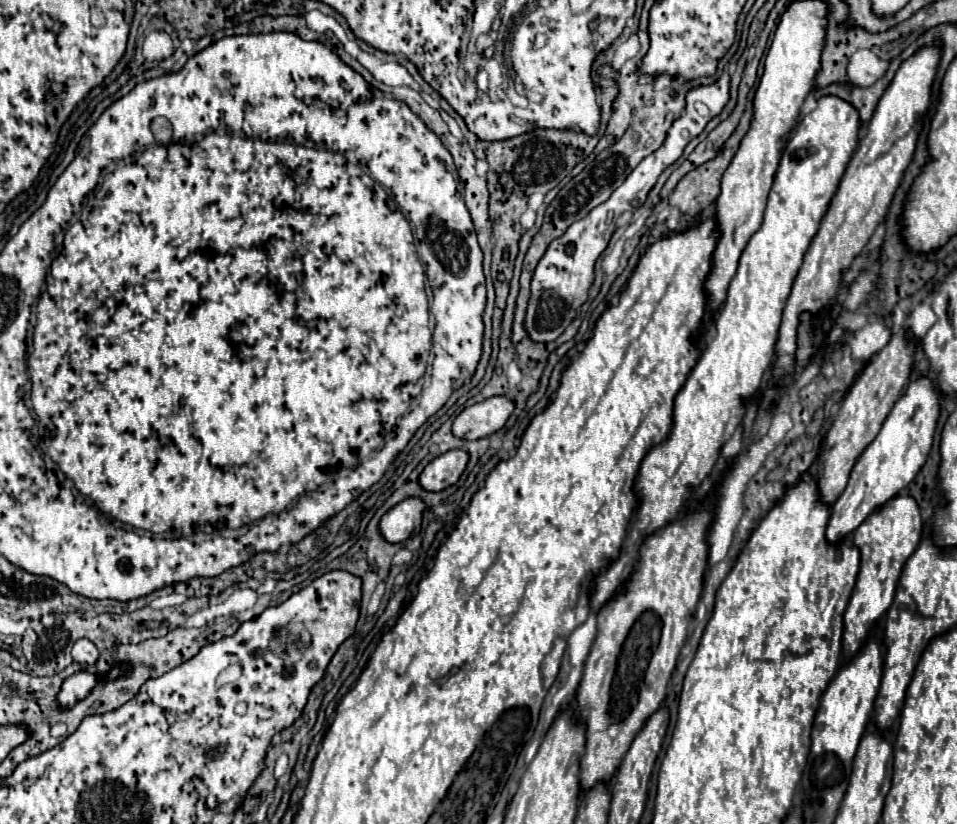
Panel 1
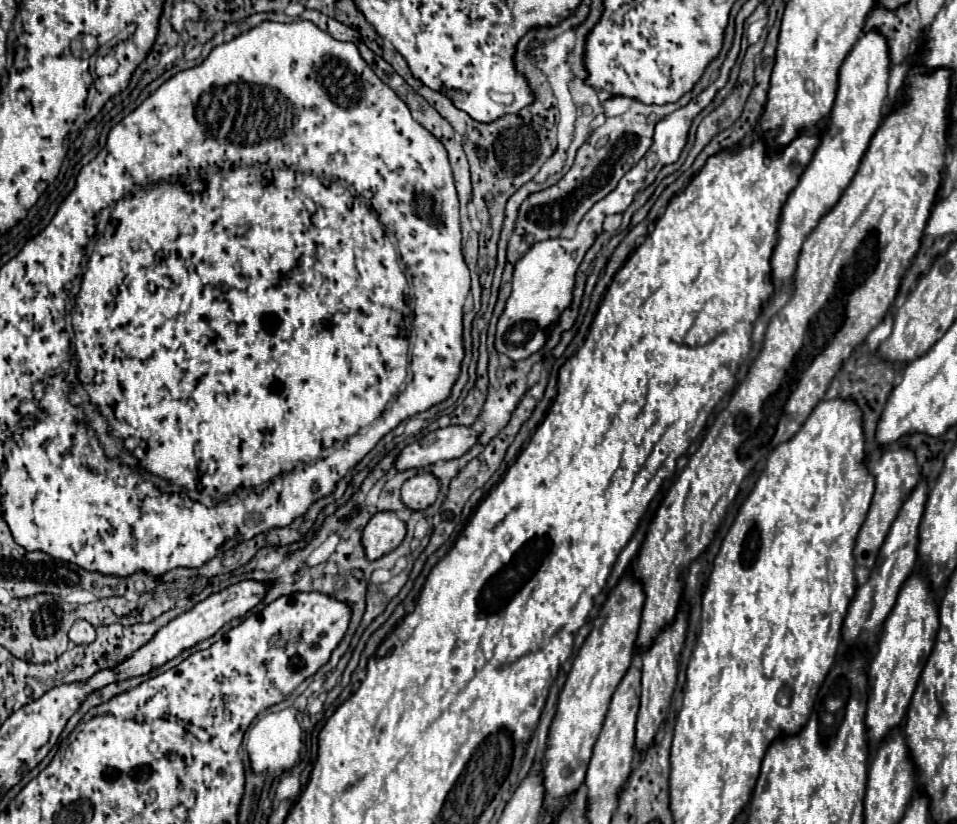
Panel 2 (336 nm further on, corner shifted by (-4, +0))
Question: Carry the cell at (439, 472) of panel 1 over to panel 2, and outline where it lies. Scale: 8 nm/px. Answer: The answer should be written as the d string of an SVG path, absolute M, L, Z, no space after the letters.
M430 473L414 475L402 485L402 501L406 503L406 507L414 511L430 507L436 501L438 493L440 493L440 481Z

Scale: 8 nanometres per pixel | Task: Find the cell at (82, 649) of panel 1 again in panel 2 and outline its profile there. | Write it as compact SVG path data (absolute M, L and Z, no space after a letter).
M76 621L72 625L68 637L70 637L70 641L74 645L88 645L88 643L92 643L96 639L96 631L88 621Z

